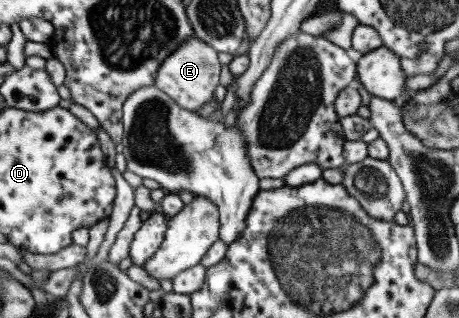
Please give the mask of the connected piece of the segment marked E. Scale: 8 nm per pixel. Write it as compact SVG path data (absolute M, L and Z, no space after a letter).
M193 35L161 62L153 86L170 96L181 108L191 112L198 111L212 101L220 82L221 66L217 50Z

